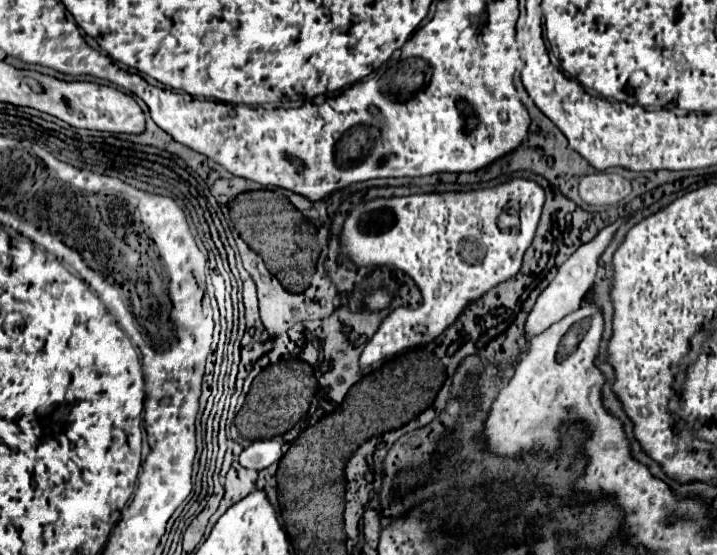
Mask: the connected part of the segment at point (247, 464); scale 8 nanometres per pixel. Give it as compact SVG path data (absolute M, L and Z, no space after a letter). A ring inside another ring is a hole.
M257 440L239 454L239 464L249 470L263 470L283 456L279 440Z

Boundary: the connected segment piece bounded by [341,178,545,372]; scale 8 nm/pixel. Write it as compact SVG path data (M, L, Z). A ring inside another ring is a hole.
M511 180L495 188L475 190L475 192L447 192L447 194L413 194L405 198L377 198L371 202L363 202L349 212L343 234L341 234L341 256L349 256L357 266L397 266L405 274L409 274L415 282L419 282L419 290L423 294L423 306L417 310L405 307L390 308L388 315L373 340L365 346L359 370L365 372L377 362L397 356L409 348L429 344L437 340L449 326L457 322L463 310L483 298L491 288L501 282L507 282L521 270L523 254L531 246L535 236L541 208L545 202L545 192L537 182L531 180ZM507 212L509 216L519 216L521 228L517 232L499 230L499 216Z

